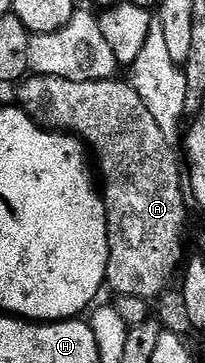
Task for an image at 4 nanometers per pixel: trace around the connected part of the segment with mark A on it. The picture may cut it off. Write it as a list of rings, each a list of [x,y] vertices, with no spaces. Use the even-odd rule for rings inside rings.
[[[29,75],[20,82],[21,90],[17,93],[16,104],[26,115],[43,129],[52,129],[59,133],[68,133],[78,137],[91,150],[92,156],[95,158],[95,169],[99,174],[99,185],[103,190],[103,200],[105,202],[105,214],[107,215],[107,235],[109,236],[109,258],[107,259],[107,271],[105,279],[108,288],[114,289],[114,294],[122,297],[143,297],[146,299],[154,299],[165,289],[165,284],[173,277],[173,272],[180,270],[183,265],[183,257],[181,261],[181,240],[185,237],[185,220],[188,219],[189,213],[185,210],[185,197],[181,194],[181,185],[183,189],[183,165],[175,154],[174,146],[167,143],[167,139],[163,139],[163,131],[159,131],[159,123],[155,123],[155,118],[151,116],[151,111],[147,111],[143,99],[139,99],[139,95],[133,89],[132,84],[128,80],[114,79],[99,82],[76,82],[74,80],[43,77]]]

